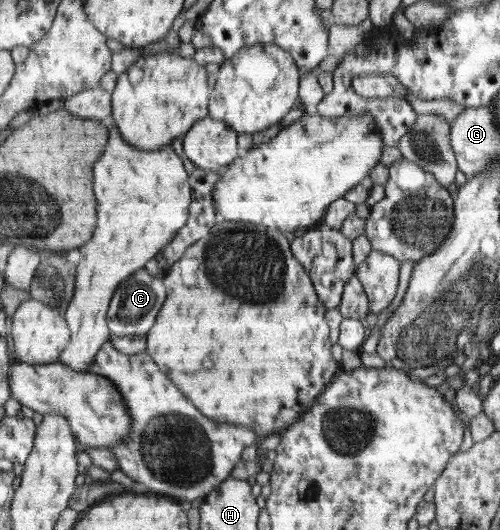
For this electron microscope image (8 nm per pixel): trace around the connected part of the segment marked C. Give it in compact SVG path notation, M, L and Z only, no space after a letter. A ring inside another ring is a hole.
M145 268L135 271L120 283L111 299L110 309L107 311L107 326L110 328L111 335L131 337L147 335L163 307L166 296L163 279L152 277Z

